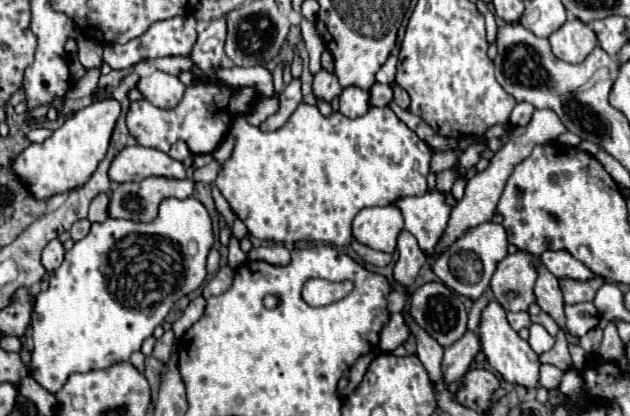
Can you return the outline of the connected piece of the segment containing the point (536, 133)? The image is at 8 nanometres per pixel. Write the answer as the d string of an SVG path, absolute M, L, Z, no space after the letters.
M540 109L540 111L534 111L534 117L528 125L524 127L514 127L512 131L512 137L510 141L490 159L490 165L486 171L482 173L476 173L468 183L466 183L466 193L464 193L464 199L456 203L456 207L452 209L452 215L450 215L450 221L448 221L448 229L440 241L440 245L436 247L436 255L444 253L458 237L462 237L466 233L466 229L470 227L476 227L480 223L486 223L492 219L494 215L494 209L496 209L496 203L502 195L502 189L514 169L516 163L520 163L522 159L526 159L530 155L530 151L534 149L534 145L538 143L552 143L556 141L562 133L566 133L566 127L562 127L562 121L558 119L558 115L554 115L554 111L550 109Z

